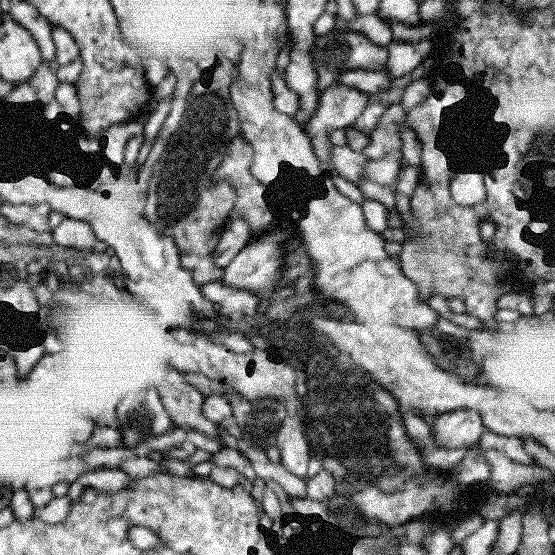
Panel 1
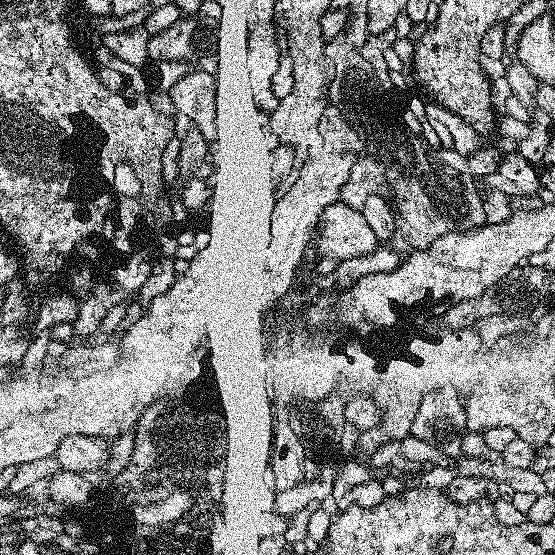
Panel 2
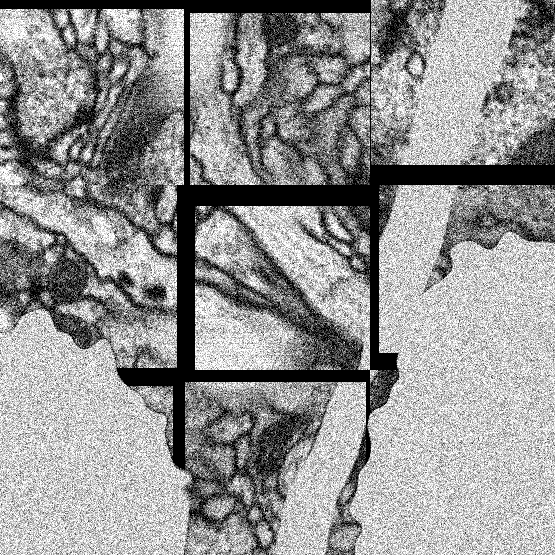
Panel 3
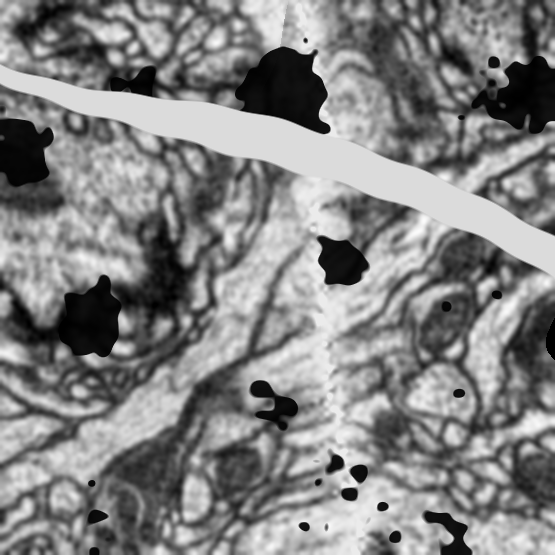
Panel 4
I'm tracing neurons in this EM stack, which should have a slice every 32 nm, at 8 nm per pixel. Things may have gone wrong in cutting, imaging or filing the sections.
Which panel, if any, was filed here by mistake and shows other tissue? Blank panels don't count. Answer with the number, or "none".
none

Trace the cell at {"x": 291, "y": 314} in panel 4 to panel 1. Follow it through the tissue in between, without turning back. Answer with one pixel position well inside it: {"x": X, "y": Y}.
{"x": 252, "y": 264}

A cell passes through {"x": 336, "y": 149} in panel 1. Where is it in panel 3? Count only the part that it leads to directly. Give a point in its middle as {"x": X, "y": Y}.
{"x": 279, "y": 157}

